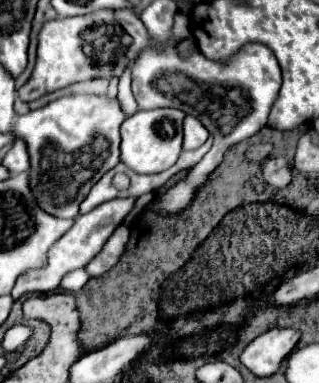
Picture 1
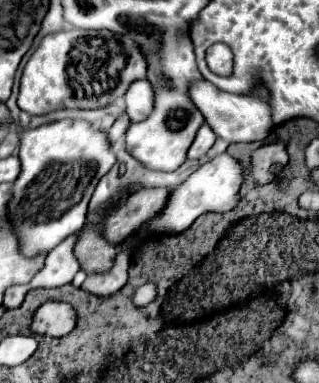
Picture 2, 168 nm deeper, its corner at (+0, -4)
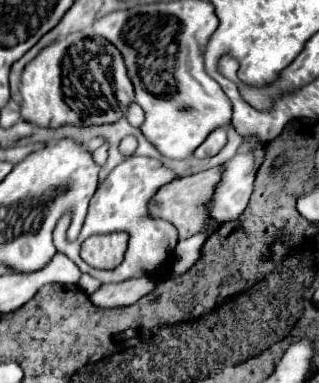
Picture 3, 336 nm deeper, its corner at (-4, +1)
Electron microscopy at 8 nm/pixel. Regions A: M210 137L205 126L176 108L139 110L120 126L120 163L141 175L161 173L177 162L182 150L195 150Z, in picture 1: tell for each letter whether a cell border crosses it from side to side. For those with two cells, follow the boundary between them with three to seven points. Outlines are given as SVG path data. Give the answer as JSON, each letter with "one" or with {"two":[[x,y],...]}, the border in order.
{"A":{"two":[[186,115],[181,122],[182,149]]}}

